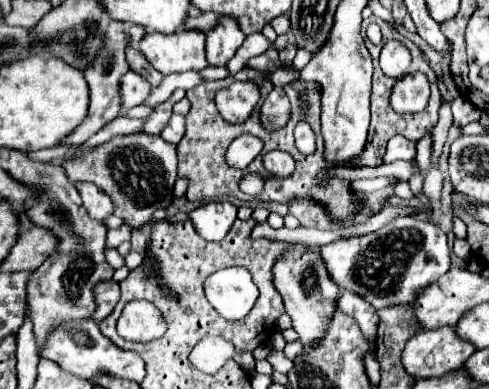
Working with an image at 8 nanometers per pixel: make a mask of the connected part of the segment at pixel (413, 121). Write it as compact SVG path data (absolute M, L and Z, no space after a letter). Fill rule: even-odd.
M403 37L403 45L407 45L407 49L411 51L413 55L413 61L411 61L411 67L417 67L419 71L423 71L427 77L429 77L429 83L431 83L431 99L429 99L429 105L425 107L425 111L419 111L419 113L395 113L393 109L389 109L389 91L391 91L391 83L395 83L395 79L387 79L385 73L379 69L379 51L381 47L379 45L373 45L369 39L367 41L367 49L373 57L373 65L375 65L375 71L373 71L373 93L371 93L371 121L373 121L373 137L371 141L365 145L365 151L355 159L355 165L377 165L377 163L383 163L383 155L385 155L385 143L387 139L391 139L393 135L403 135L411 141L419 141L423 135L431 133L431 129L437 125L439 121L439 107L441 107L441 95L439 95L439 89L437 89L437 77L433 73L433 69L429 67L429 63L423 59L421 51L417 49L417 45L409 39Z

